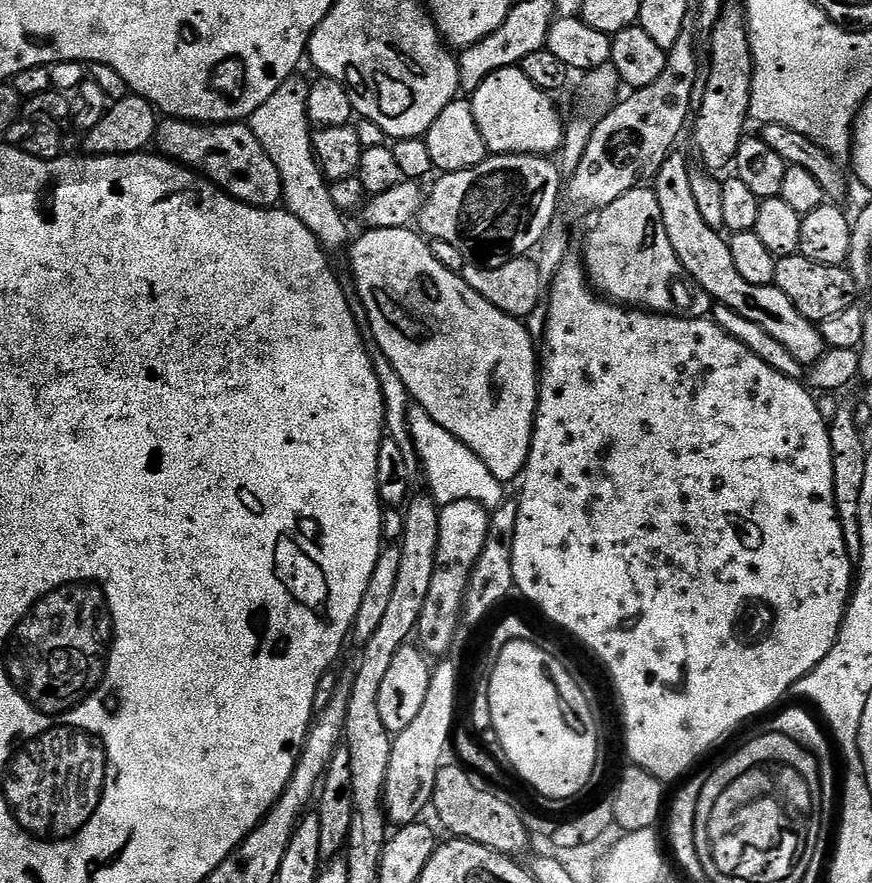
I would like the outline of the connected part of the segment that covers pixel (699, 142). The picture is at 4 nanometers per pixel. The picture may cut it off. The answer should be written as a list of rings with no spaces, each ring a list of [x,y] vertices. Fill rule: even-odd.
[[[732,2],[725,3],[723,12],[720,13],[715,28],[710,33],[712,41],[708,44],[708,60],[712,63],[712,69],[707,70],[702,80],[702,96],[704,101],[699,101],[694,112],[694,124],[696,120],[696,148],[700,151],[703,167],[708,170],[720,170],[733,163],[738,150],[738,142],[746,134],[744,123],[749,123],[748,107],[750,106],[750,90],[752,89],[752,51],[750,50],[750,38],[746,27],[746,12]]]

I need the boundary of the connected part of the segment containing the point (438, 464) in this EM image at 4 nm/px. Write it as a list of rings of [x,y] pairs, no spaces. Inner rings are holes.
[[[412,406],[408,412],[408,432],[412,435],[412,444],[416,447],[416,456],[424,463],[424,476],[428,479],[427,491],[430,493],[437,505],[443,506],[450,502],[478,502],[484,508],[489,510],[496,508],[504,503],[506,499],[505,485],[501,484],[490,470],[486,470],[486,462],[474,454],[450,430],[442,430],[430,414],[419,406]]]

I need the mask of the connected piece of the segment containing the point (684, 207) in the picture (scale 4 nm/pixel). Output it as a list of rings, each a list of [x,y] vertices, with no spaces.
[[[676,150],[654,174],[654,189],[661,206],[662,223],[678,262],[716,304],[730,306],[734,314],[742,314],[742,318],[762,326],[762,330],[766,330],[766,334],[782,342],[782,346],[786,346],[786,350],[790,350],[790,354],[794,354],[794,358],[798,358],[800,364],[811,366],[818,362],[826,351],[819,327],[810,318],[798,314],[794,302],[790,302],[790,298],[786,298],[786,294],[782,294],[782,290],[778,290],[775,283],[754,286],[746,282],[742,274],[738,274],[738,269],[734,266],[734,257],[730,254],[728,240],[721,233],[706,226],[706,221],[702,219],[694,193],[690,191],[691,173],[692,168],[687,158],[680,150]]]

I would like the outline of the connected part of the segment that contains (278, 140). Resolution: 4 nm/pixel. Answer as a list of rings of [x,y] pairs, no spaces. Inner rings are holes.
[[[293,74],[289,80],[282,82],[282,86],[278,86],[278,90],[274,90],[274,94],[270,94],[270,98],[266,98],[266,102],[262,102],[262,106],[258,106],[258,110],[254,110],[250,127],[254,138],[262,142],[262,150],[270,154],[270,162],[278,166],[284,191],[283,207],[294,214],[294,218],[298,218],[298,222],[302,222],[302,226],[306,226],[306,230],[310,230],[310,234],[314,234],[314,238],[318,238],[325,249],[333,250],[344,243],[345,247],[350,235],[348,224],[344,221],[347,220],[345,213],[340,212],[330,199],[329,181],[320,173],[312,149],[313,129],[307,114],[309,85],[309,81],[304,81],[300,74]]]

